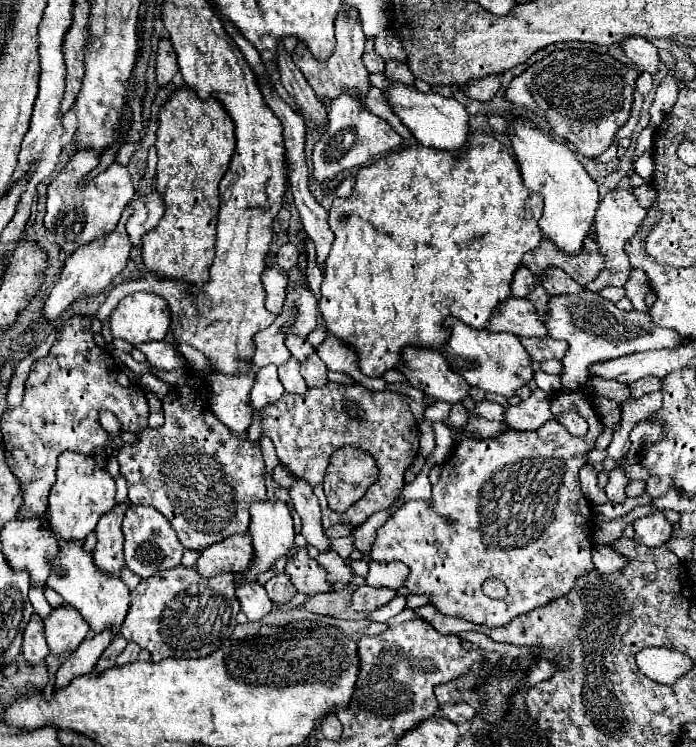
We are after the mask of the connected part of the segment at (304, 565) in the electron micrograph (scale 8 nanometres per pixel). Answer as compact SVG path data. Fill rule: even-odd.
M300 548L286 562L284 574L290 578L292 586L300 594L326 594L332 592L330 582L326 580L326 570L308 556L306 548Z

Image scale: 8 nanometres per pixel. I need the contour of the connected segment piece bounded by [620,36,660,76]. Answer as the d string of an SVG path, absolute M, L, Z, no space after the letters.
M626 38L622 44L620 44L626 52L626 56L638 64L644 72L656 76L658 70L660 70L660 58L658 58L658 50L652 42L648 42L646 38Z

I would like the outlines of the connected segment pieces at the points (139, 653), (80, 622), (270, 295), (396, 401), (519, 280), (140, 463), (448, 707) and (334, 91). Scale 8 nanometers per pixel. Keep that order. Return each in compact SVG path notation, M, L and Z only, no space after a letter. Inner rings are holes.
M128 642L128 648L118 656L118 666L124 666L124 664L136 662L136 660L148 660L148 652L144 652L138 644Z
M68 604L54 608L44 620L44 624L46 642L52 656L70 656L70 652L74 652L90 632L90 626L82 618L82 614L78 614L78 610Z
M270 268L262 274L262 284L266 290L266 310L280 314L286 300L286 286L288 286L286 272L278 268Z
M328 382L322 388L308 388L306 394L284 394L278 402L262 410L262 430L268 434L276 446L276 454L284 466L298 478L304 478L314 488L322 510L322 526L330 528L334 524L362 524L374 512L390 508L400 488L404 486L404 472L418 454L418 422L414 420L408 404L408 396L390 390L374 392L356 384L356 398L350 400L346 386L340 382ZM342 446L358 446L370 452L380 470L380 478L366 490L366 494L350 506L346 512L336 514L328 508L322 480L328 468L328 460L334 450Z
M520 266L512 278L512 296L516 298L524 298L526 294L530 294L534 290L534 274L530 270L524 270L524 266Z
M188 370L186 374L186 380L182 386L174 386L174 390L170 394L166 394L162 398L162 404L164 404L164 424L160 428L146 428L146 430L140 430L138 432L138 442L134 444L124 444L120 450L118 450L118 462L120 462L120 474L126 476L128 480L128 498L132 504L142 504L142 506L154 506L158 512L162 512L166 516L166 520L172 524L172 528L176 530L180 542L186 546L186 548L192 548L192 550L204 550L232 534L244 534L248 530L248 524L250 524L250 514L248 514L248 508L252 502L256 500L264 500L266 498L266 486L264 486L264 460L262 460L262 452L260 452L260 444L258 442L250 442L248 440L248 434L234 434L232 430L228 430L220 420L216 420L214 412L210 410L208 406L208 396L206 396L206 386L204 382L192 374Z
M458 702L458 704L444 704L444 706L440 706L440 708L442 708L444 716L446 716L448 720L452 720L454 724L458 724L458 726L462 726L462 724L470 722L470 720L476 716L476 710L474 710L472 706L468 706L466 702Z
M342 10L336 18L336 48L332 52L332 56L326 62L318 62L314 60L314 56L310 54L310 50L306 50L306 46L302 42L296 44L294 48L294 64L302 70L302 74L306 76L306 80L310 82L310 86L314 88L318 100L324 98L336 98L338 94L344 94L350 88L360 90L362 94L368 92L370 82L368 82L368 70L362 64L362 54L364 54L364 32L362 32L362 24L358 22L358 18L354 18L354 14L346 14L346 10Z

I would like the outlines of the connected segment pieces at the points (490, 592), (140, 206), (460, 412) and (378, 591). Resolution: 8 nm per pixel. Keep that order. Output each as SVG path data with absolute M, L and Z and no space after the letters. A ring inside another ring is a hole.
M488 580L486 584L484 584L484 594L486 596L490 596L490 598L504 598L506 596L506 586L502 586L502 582L498 582L498 580Z
M152 186L150 194L142 196L140 192L132 198L130 202L134 214L132 218L128 220L128 236L130 236L130 244L132 248L138 248L140 246L140 238L142 234L146 234L150 228L154 228L162 214L164 214L164 204L162 204L162 198L160 194L156 192L156 188Z
M458 402L458 406L452 406L452 412L450 412L450 418L448 418L448 424L452 428L462 428L462 424L466 424L468 420L468 408L464 406L464 402Z
M362 586L352 594L352 608L354 610L376 610L384 604L388 604L392 598L396 596L394 590L390 588L370 588L370 586Z

